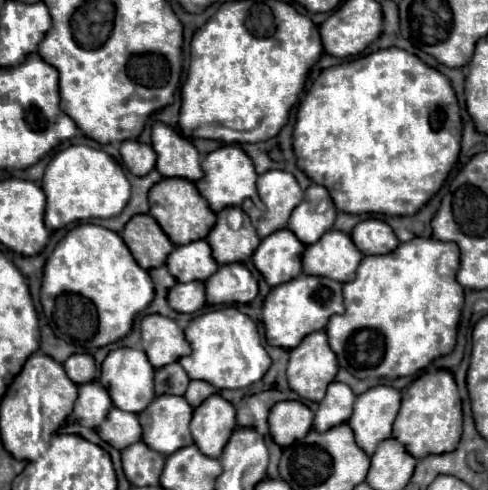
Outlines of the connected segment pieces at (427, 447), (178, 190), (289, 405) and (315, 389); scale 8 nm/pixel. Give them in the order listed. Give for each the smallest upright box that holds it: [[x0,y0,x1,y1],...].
[[393,369,461,459],[149,177,215,245],[269,401,313,447],[287,333,337,401]]

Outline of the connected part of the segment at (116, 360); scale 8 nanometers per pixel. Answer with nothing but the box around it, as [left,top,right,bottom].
[101,347,155,413]

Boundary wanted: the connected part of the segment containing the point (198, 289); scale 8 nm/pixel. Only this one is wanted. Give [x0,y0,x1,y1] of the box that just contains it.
[169,281,205,313]

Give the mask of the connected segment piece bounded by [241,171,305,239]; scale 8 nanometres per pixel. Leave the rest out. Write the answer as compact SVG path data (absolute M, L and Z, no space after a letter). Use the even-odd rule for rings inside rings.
M267 171L259 175L257 193L261 207L257 207L251 199L247 199L241 207L249 215L261 239L275 233L277 229L285 229L291 211L305 197L297 179L287 171Z

